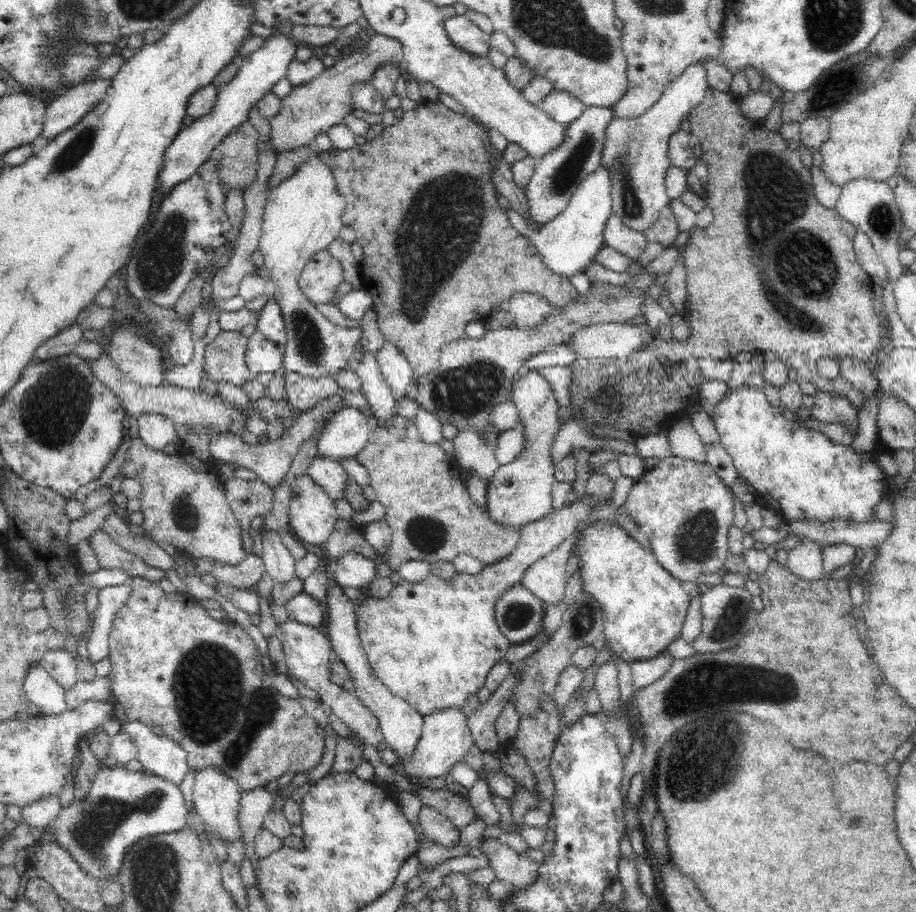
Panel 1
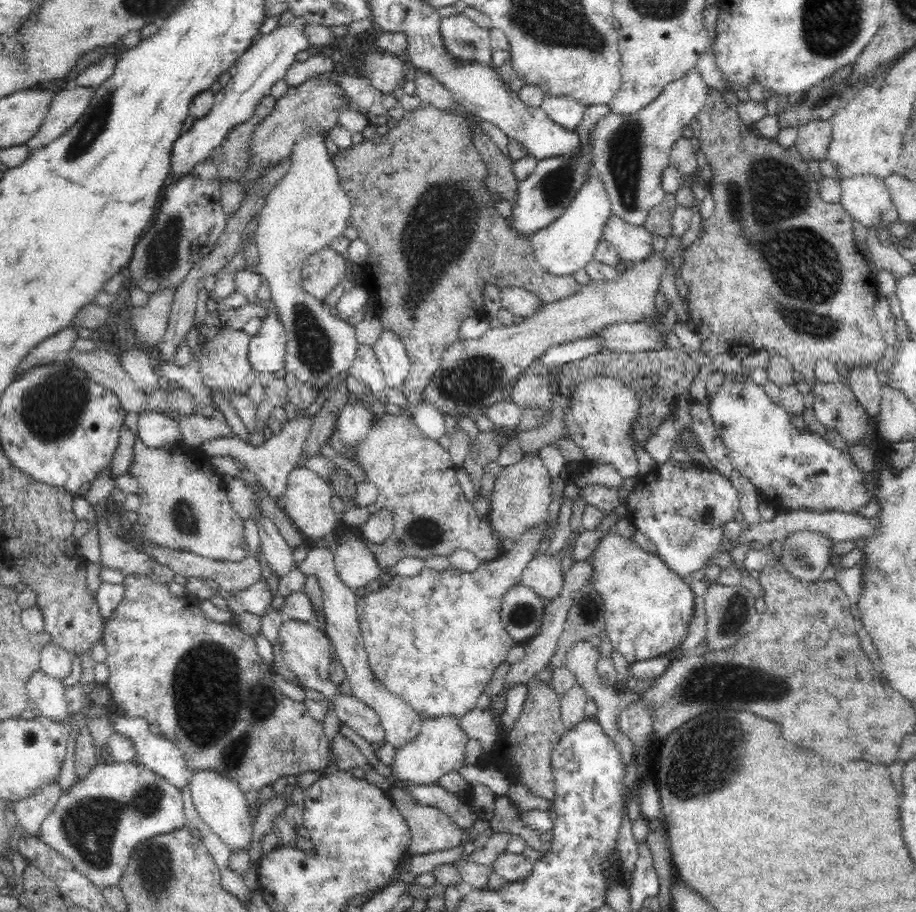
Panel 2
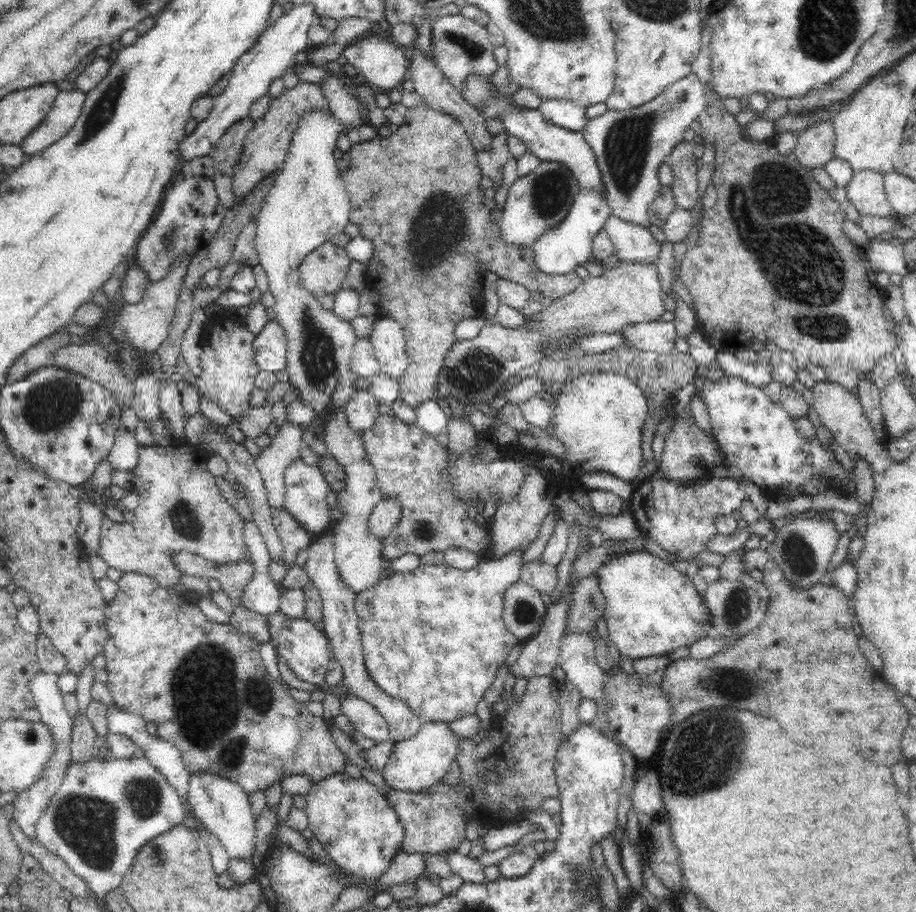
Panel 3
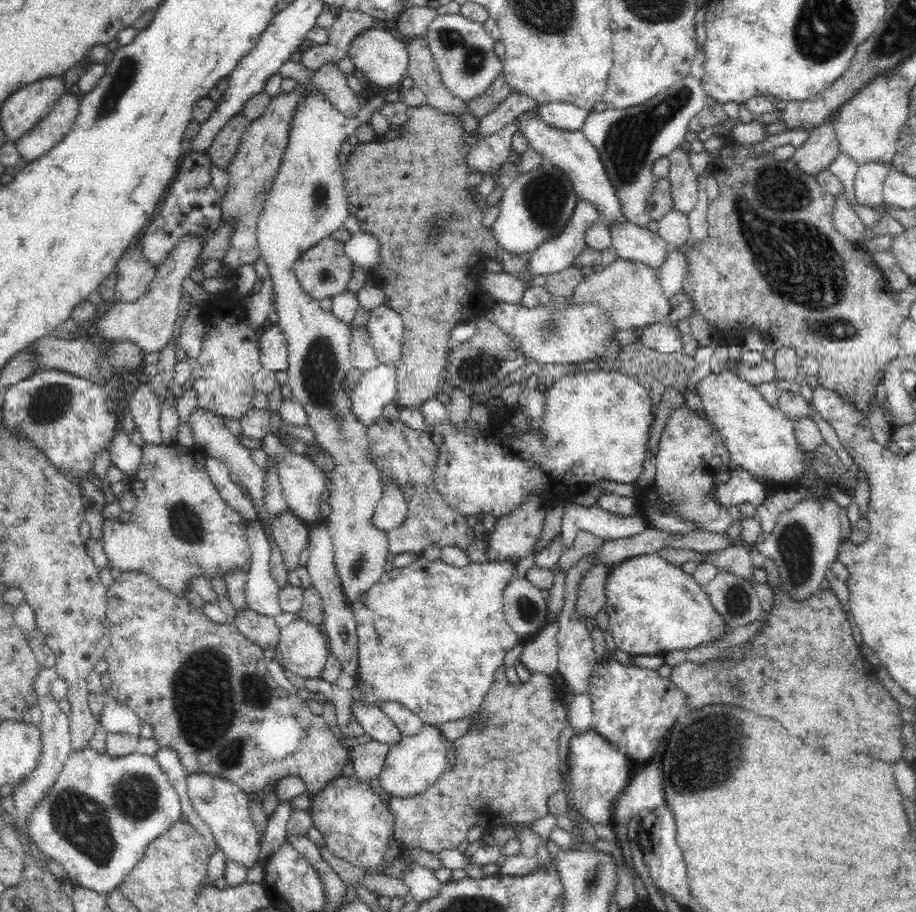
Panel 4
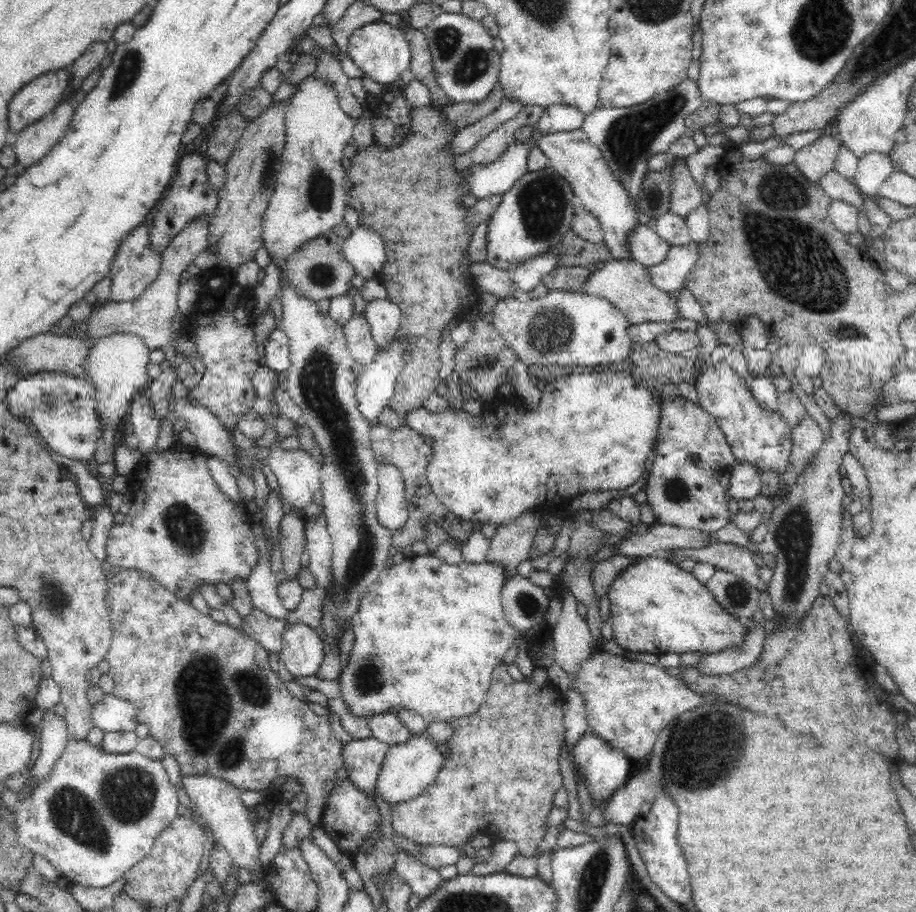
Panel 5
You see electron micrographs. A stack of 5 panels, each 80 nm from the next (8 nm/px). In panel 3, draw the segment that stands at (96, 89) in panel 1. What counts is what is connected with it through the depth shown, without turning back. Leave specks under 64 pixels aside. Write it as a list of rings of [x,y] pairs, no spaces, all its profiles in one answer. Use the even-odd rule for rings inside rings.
[[[77,88],[59,92],[50,112],[38,128],[22,142],[21,147],[26,156],[40,153],[44,148],[60,140],[75,125],[85,104],[86,96],[86,93]]]

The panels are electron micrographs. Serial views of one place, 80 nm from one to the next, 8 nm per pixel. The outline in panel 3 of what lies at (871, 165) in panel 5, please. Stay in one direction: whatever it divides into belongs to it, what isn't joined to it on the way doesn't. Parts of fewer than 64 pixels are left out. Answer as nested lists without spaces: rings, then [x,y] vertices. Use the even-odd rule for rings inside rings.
[[[863,170],[853,174],[845,190],[846,200],[854,206],[863,220],[897,218],[894,207],[887,199],[882,173]]]

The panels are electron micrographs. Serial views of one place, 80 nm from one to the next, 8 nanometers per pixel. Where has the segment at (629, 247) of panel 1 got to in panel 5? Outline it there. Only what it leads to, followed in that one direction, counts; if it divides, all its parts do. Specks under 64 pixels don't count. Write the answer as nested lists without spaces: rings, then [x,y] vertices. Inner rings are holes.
[[[633,225],[625,238],[629,258],[646,267],[656,266],[662,262],[671,247],[666,240],[660,238],[657,232],[653,232],[647,225]]]

